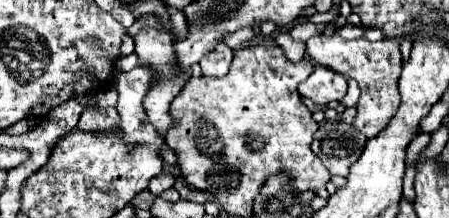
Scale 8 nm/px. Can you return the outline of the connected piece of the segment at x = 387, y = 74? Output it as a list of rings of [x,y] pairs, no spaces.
[[[316,35],[312,39],[306,41],[308,45],[308,55],[348,77],[354,79],[360,87],[360,101],[358,101],[358,115],[354,119],[354,127],[364,133],[368,139],[376,137],[378,133],[382,133],[382,129],[386,129],[386,125],[390,123],[390,119],[394,117],[394,113],[398,111],[400,105],[400,97],[398,97],[398,77],[400,77],[400,69],[402,69],[402,55],[400,55],[400,45],[398,41],[378,41],[378,43],[370,43],[366,39],[354,39],[354,41],[346,41],[338,35],[334,37],[324,37],[324,35]]]

